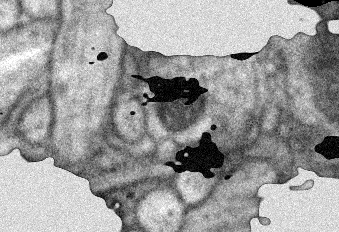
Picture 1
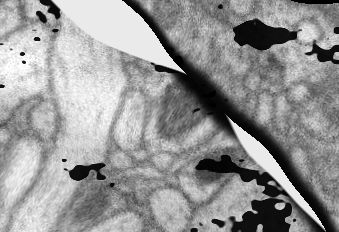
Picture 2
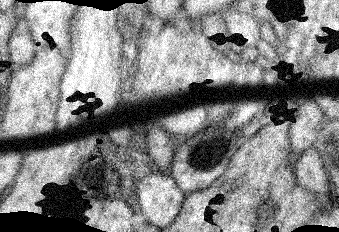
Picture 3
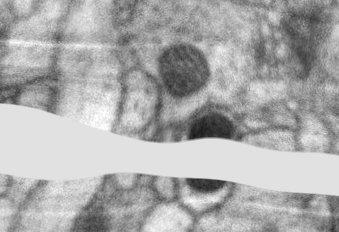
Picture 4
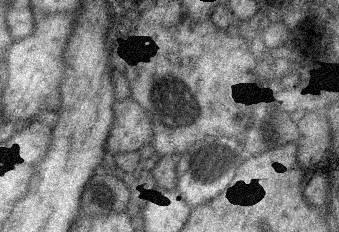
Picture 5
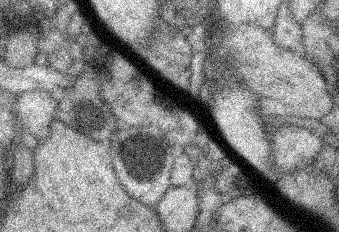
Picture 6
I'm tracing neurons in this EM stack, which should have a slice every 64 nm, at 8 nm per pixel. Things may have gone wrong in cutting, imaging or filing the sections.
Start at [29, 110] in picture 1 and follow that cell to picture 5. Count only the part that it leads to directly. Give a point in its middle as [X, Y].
[28, 148]

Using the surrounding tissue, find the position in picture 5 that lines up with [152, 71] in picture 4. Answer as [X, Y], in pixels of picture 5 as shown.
[144, 102]

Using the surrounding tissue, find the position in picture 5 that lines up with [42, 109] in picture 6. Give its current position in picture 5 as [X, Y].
[309, 130]

